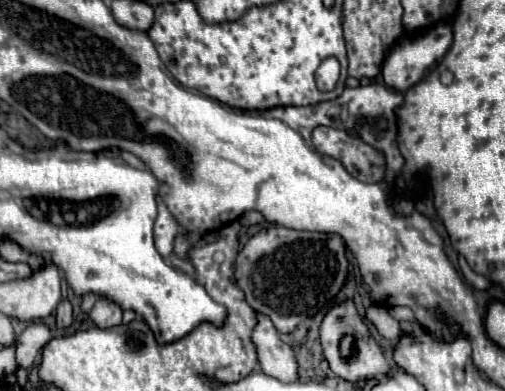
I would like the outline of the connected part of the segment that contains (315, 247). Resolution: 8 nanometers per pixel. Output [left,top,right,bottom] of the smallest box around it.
[235,225,349,333]

